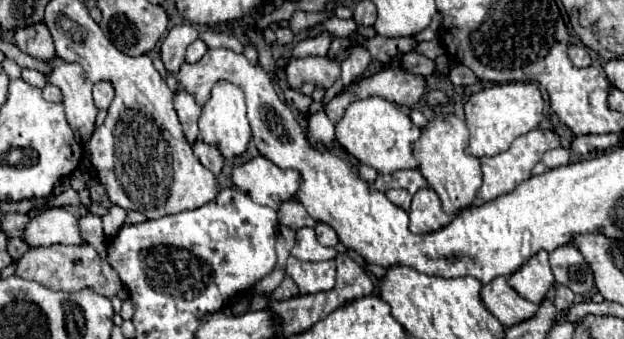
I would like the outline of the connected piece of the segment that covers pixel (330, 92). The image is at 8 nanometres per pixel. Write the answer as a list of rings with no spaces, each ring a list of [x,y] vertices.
[[[362,46],[354,47],[351,55],[341,63],[341,76],[335,84],[326,90],[323,104],[331,101],[343,87],[348,86],[354,78],[361,75],[370,65],[371,55]]]

